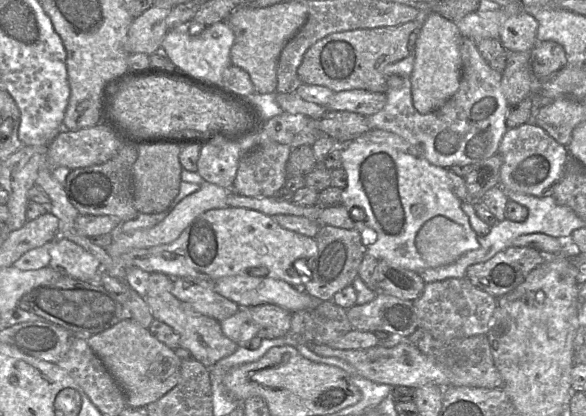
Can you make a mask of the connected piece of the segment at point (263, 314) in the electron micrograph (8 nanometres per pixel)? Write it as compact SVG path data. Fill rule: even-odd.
M261 304L248 308L261 339L283 337L290 329L292 313L275 304Z

